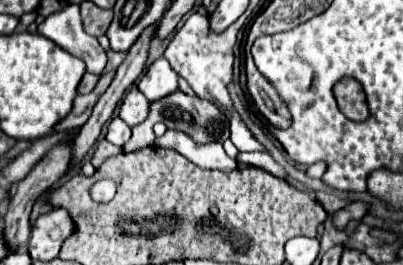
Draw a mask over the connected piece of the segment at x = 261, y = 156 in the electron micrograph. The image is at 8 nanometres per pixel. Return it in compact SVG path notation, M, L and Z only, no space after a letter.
M237 153L237 163L247 163L247 165L257 165L257 167L263 167L265 171L273 173L275 177L281 177L281 179L289 179L287 171L271 157L271 155L265 155L265 153Z

